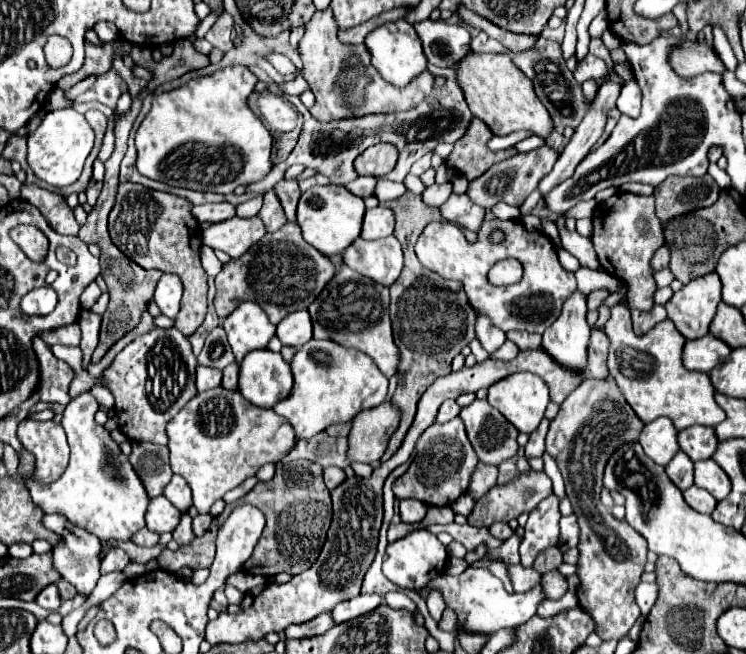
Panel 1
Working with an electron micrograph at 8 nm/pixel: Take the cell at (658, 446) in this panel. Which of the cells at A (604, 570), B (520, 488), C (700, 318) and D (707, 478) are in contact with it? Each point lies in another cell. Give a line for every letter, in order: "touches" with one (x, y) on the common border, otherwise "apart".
A: touches (640, 432)
B: apart
C: apart
D: apart

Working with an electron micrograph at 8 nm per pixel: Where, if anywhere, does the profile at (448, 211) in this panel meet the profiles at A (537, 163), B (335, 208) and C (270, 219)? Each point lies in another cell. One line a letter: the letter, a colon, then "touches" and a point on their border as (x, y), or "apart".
A: touches (474, 202)
B: apart
C: apart

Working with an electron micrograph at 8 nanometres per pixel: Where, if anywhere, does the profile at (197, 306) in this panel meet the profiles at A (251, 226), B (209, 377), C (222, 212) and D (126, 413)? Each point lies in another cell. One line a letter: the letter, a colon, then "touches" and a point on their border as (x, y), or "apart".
A: touches (201, 236)
B: apart
C: touches (194, 217)
D: touches (180, 331)

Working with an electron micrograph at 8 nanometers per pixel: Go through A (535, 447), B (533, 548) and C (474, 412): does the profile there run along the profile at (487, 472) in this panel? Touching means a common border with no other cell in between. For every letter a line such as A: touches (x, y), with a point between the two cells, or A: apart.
A: apart
B: apart
C: touches (487, 464)

